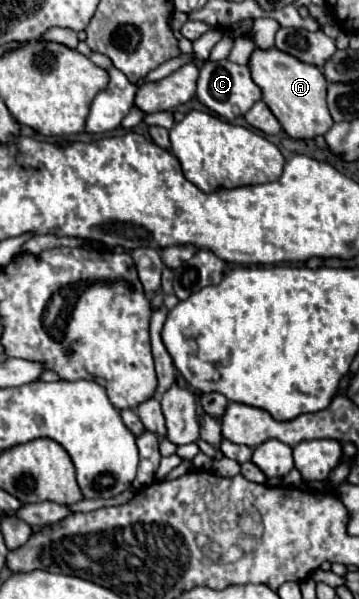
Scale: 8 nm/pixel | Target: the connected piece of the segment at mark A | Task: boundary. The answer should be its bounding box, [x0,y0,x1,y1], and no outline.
[249,48,333,140]

